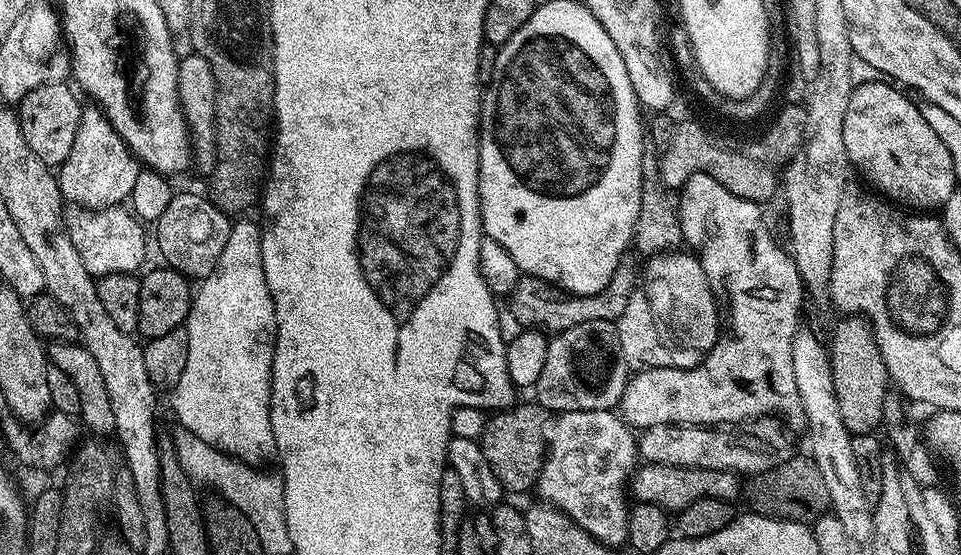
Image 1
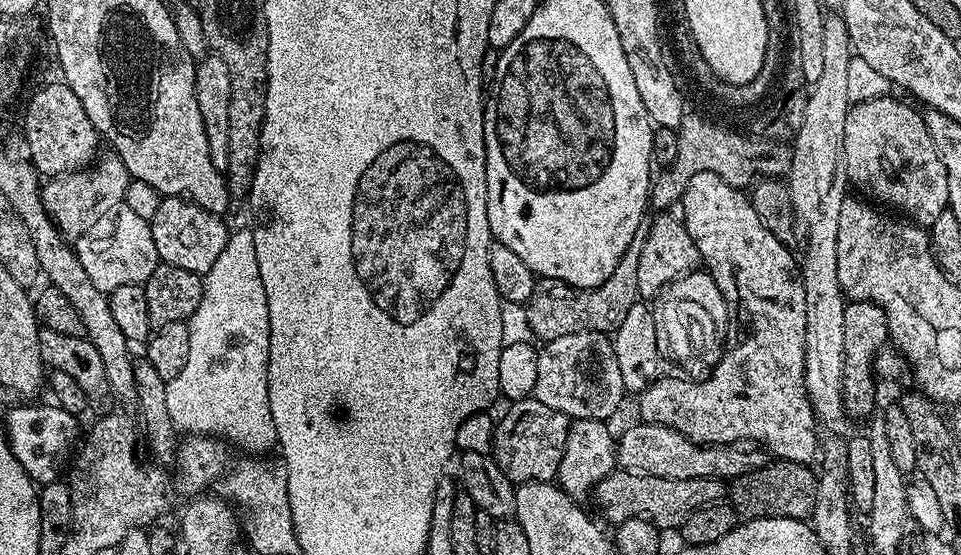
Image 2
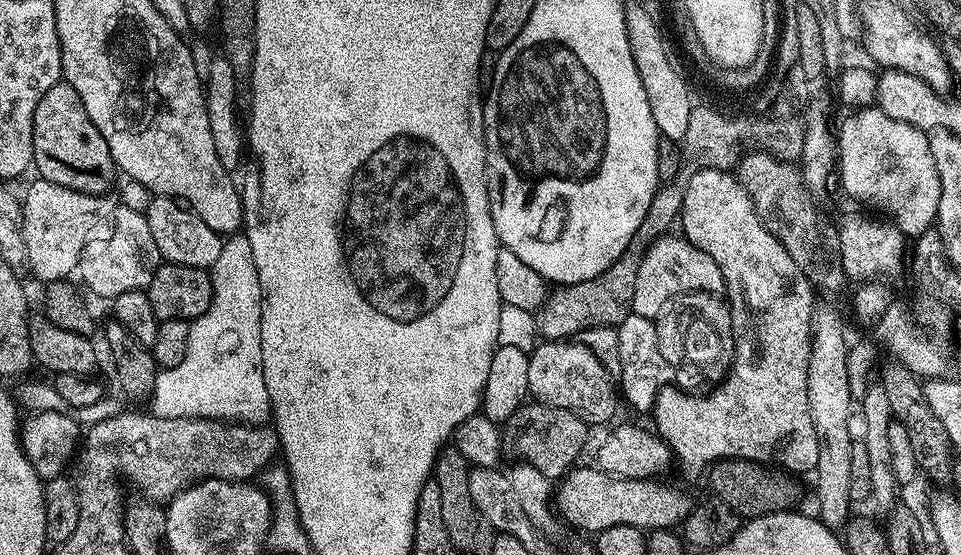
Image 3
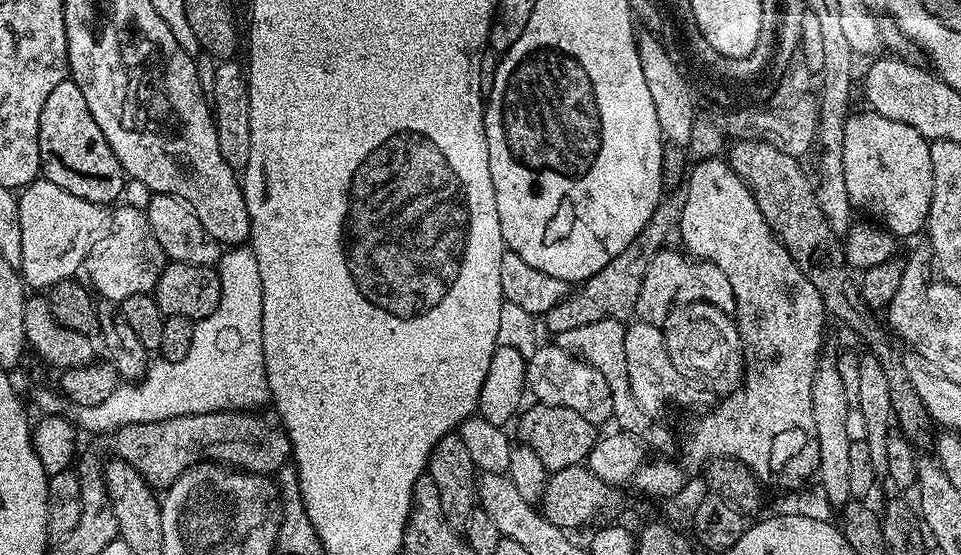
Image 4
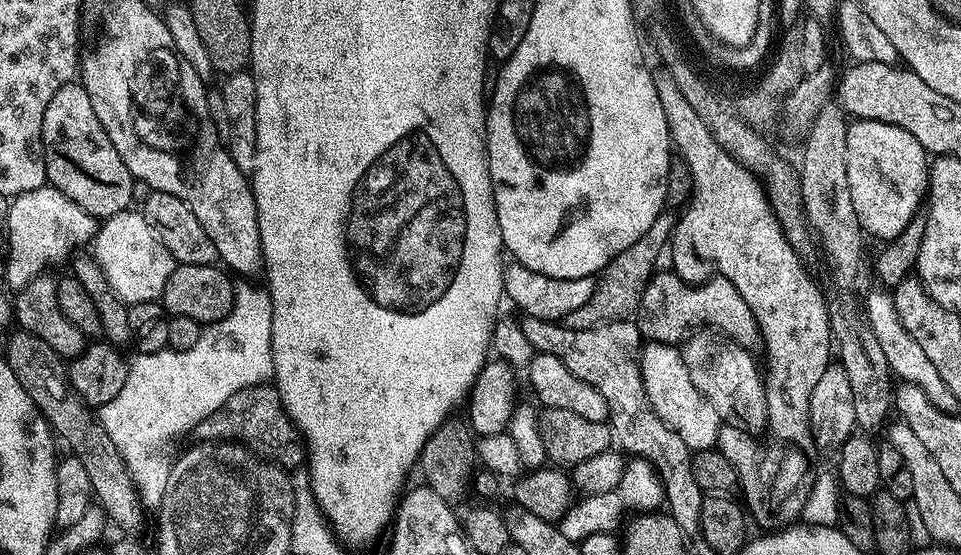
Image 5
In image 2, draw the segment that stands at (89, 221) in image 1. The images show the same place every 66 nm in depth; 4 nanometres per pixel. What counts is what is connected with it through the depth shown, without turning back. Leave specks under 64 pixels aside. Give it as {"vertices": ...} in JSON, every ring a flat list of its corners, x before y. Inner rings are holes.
{"vertices":[[124,214,120,224,124,229,117,234,116,240,92,234,87,239,77,239,74,244,76,257,82,262,82,270,90,274,90,282,94,282,94,286,98,286,98,290,105,294,114,291,118,286,143,284,150,278,150,274,154,274,157,264,161,263,158,250,154,246,154,234,151,230,146,230,145,221,131,214]]}

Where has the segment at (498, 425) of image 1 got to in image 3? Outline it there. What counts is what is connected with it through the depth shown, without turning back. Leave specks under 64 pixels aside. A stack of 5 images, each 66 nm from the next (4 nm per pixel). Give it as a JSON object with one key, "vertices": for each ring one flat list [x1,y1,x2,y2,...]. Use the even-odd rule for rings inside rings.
{"vertices":[[526,402,502,424,502,440,507,451,512,451,517,461,542,470,542,474,546,474,546,478,553,482,567,476,579,461,576,459,588,440,588,432,589,425,570,414,570,410,549,408,547,404,539,402]]}

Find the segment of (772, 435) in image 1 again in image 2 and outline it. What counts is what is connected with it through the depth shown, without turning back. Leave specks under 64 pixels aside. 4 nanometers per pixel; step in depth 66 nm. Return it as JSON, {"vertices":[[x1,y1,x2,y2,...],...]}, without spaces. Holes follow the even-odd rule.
{"vertices":[[635,422,616,441,616,462,621,469,658,478,735,478,758,470,769,463,770,456,759,443,740,442,732,447,701,446,690,436,661,424]]}

